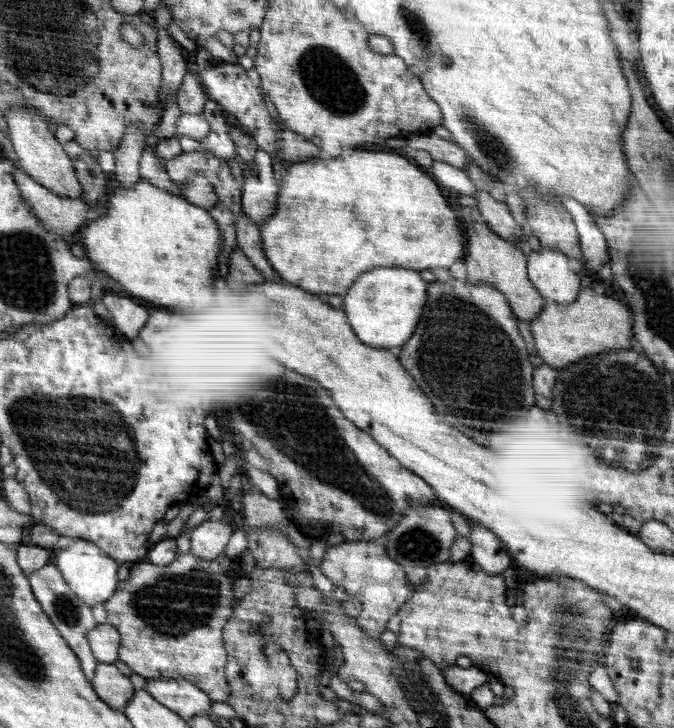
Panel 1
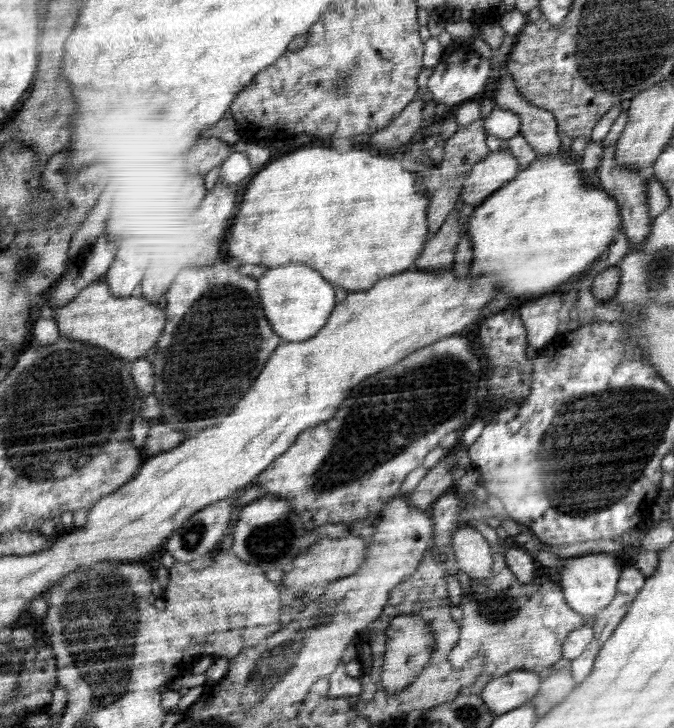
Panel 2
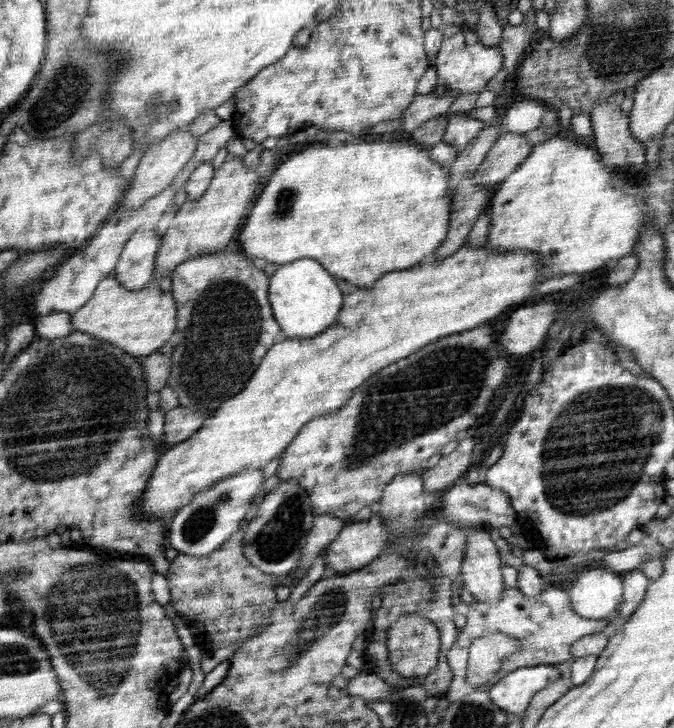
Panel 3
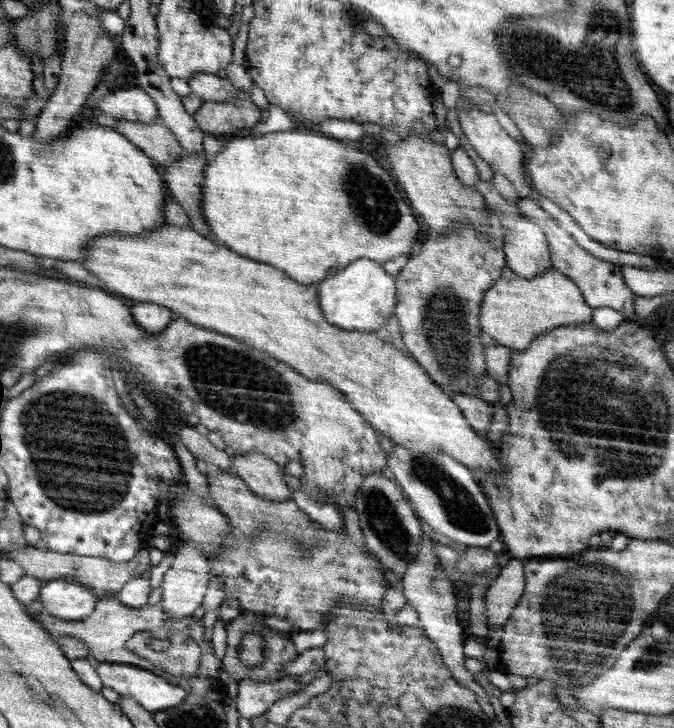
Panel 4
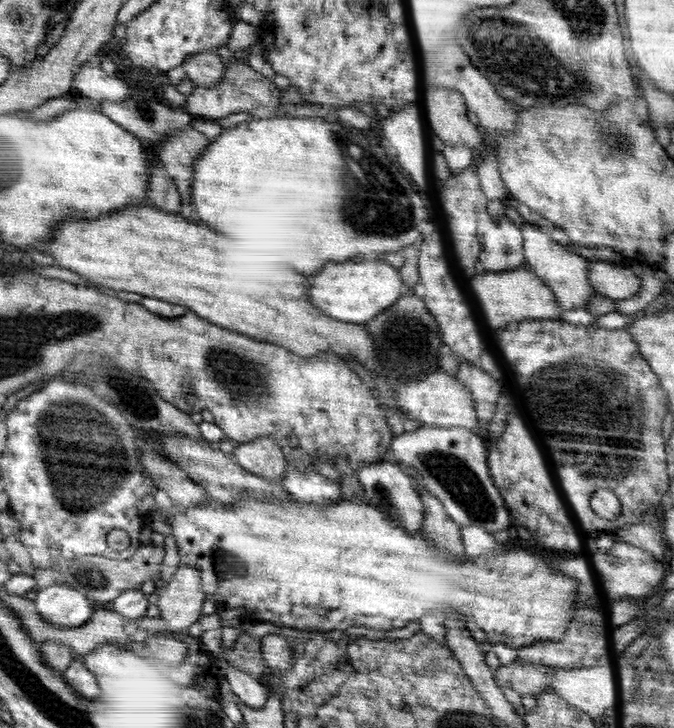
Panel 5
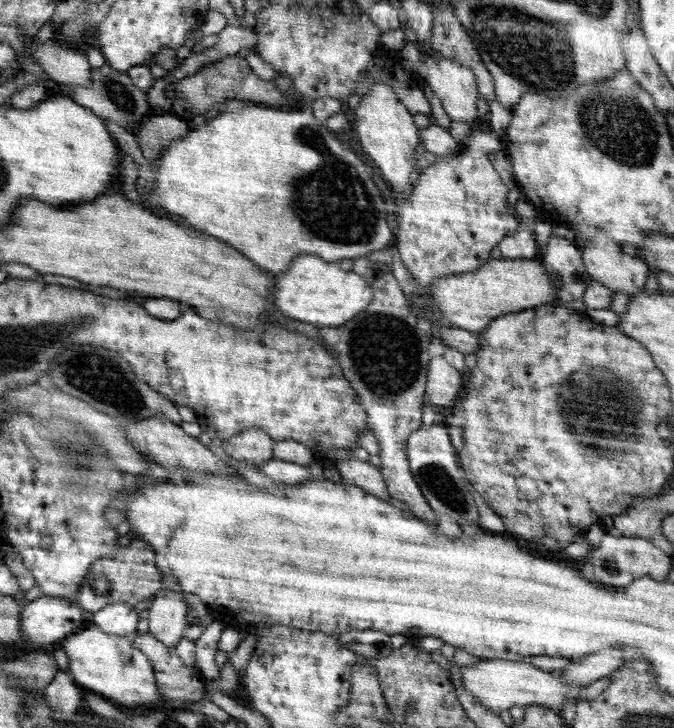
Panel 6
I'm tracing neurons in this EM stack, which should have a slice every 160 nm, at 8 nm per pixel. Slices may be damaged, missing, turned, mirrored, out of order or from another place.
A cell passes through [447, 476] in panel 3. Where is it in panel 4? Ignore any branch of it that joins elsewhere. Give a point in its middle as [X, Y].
[199, 445]

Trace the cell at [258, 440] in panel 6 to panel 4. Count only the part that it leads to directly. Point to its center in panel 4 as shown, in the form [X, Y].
[267, 479]

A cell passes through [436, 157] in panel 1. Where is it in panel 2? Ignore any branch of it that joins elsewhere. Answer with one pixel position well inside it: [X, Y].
[206, 154]

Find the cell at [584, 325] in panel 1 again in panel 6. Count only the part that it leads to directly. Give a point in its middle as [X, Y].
[471, 301]

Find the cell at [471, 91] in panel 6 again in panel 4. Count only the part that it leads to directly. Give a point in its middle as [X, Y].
[490, 140]

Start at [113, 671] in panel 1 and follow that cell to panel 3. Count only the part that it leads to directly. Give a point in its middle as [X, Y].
[539, 702]

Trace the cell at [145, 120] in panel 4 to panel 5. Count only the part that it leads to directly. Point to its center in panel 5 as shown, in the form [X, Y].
[91, 80]

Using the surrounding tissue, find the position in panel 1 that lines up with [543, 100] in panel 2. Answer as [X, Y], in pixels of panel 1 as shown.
[130, 100]

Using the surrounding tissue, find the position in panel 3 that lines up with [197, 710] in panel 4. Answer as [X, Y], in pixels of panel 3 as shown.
[476, 710]

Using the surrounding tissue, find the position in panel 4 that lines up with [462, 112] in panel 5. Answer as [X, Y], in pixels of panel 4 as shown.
[480, 106]

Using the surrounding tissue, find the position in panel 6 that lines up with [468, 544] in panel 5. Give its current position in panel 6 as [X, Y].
[453, 549]

